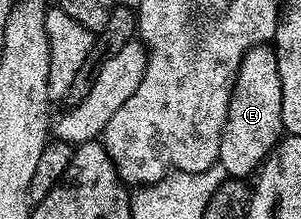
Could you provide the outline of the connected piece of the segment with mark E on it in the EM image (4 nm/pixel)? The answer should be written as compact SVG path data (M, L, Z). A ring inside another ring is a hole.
M271 45L251 47L237 69L233 93L227 106L227 120L221 133L218 162L228 177L246 180L258 172L263 160L283 134L281 73L277 69L275 48Z

